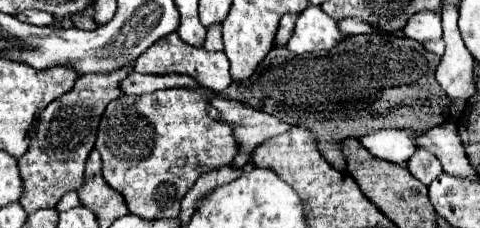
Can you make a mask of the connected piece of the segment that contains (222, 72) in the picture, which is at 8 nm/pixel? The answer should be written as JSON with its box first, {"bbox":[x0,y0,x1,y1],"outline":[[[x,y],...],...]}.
{"bbox":[135,32,231,92],"outline":[[[177,32],[167,34],[161,38],[161,42],[155,42],[145,54],[141,54],[135,62],[135,72],[145,72],[145,74],[185,74],[195,78],[201,86],[207,86],[215,92],[225,90],[231,84],[231,74],[229,74],[229,60],[225,52],[209,52],[203,46],[189,46],[187,42],[181,40]]]}

